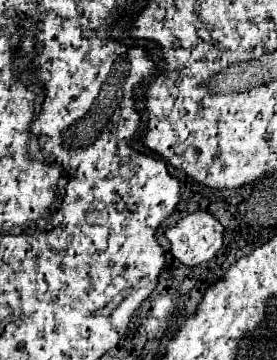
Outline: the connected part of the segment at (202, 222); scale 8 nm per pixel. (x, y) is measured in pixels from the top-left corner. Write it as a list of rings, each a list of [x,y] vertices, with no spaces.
[[[206,210],[188,214],[166,230],[172,244],[172,254],[184,266],[198,266],[208,262],[224,242],[224,226]]]

